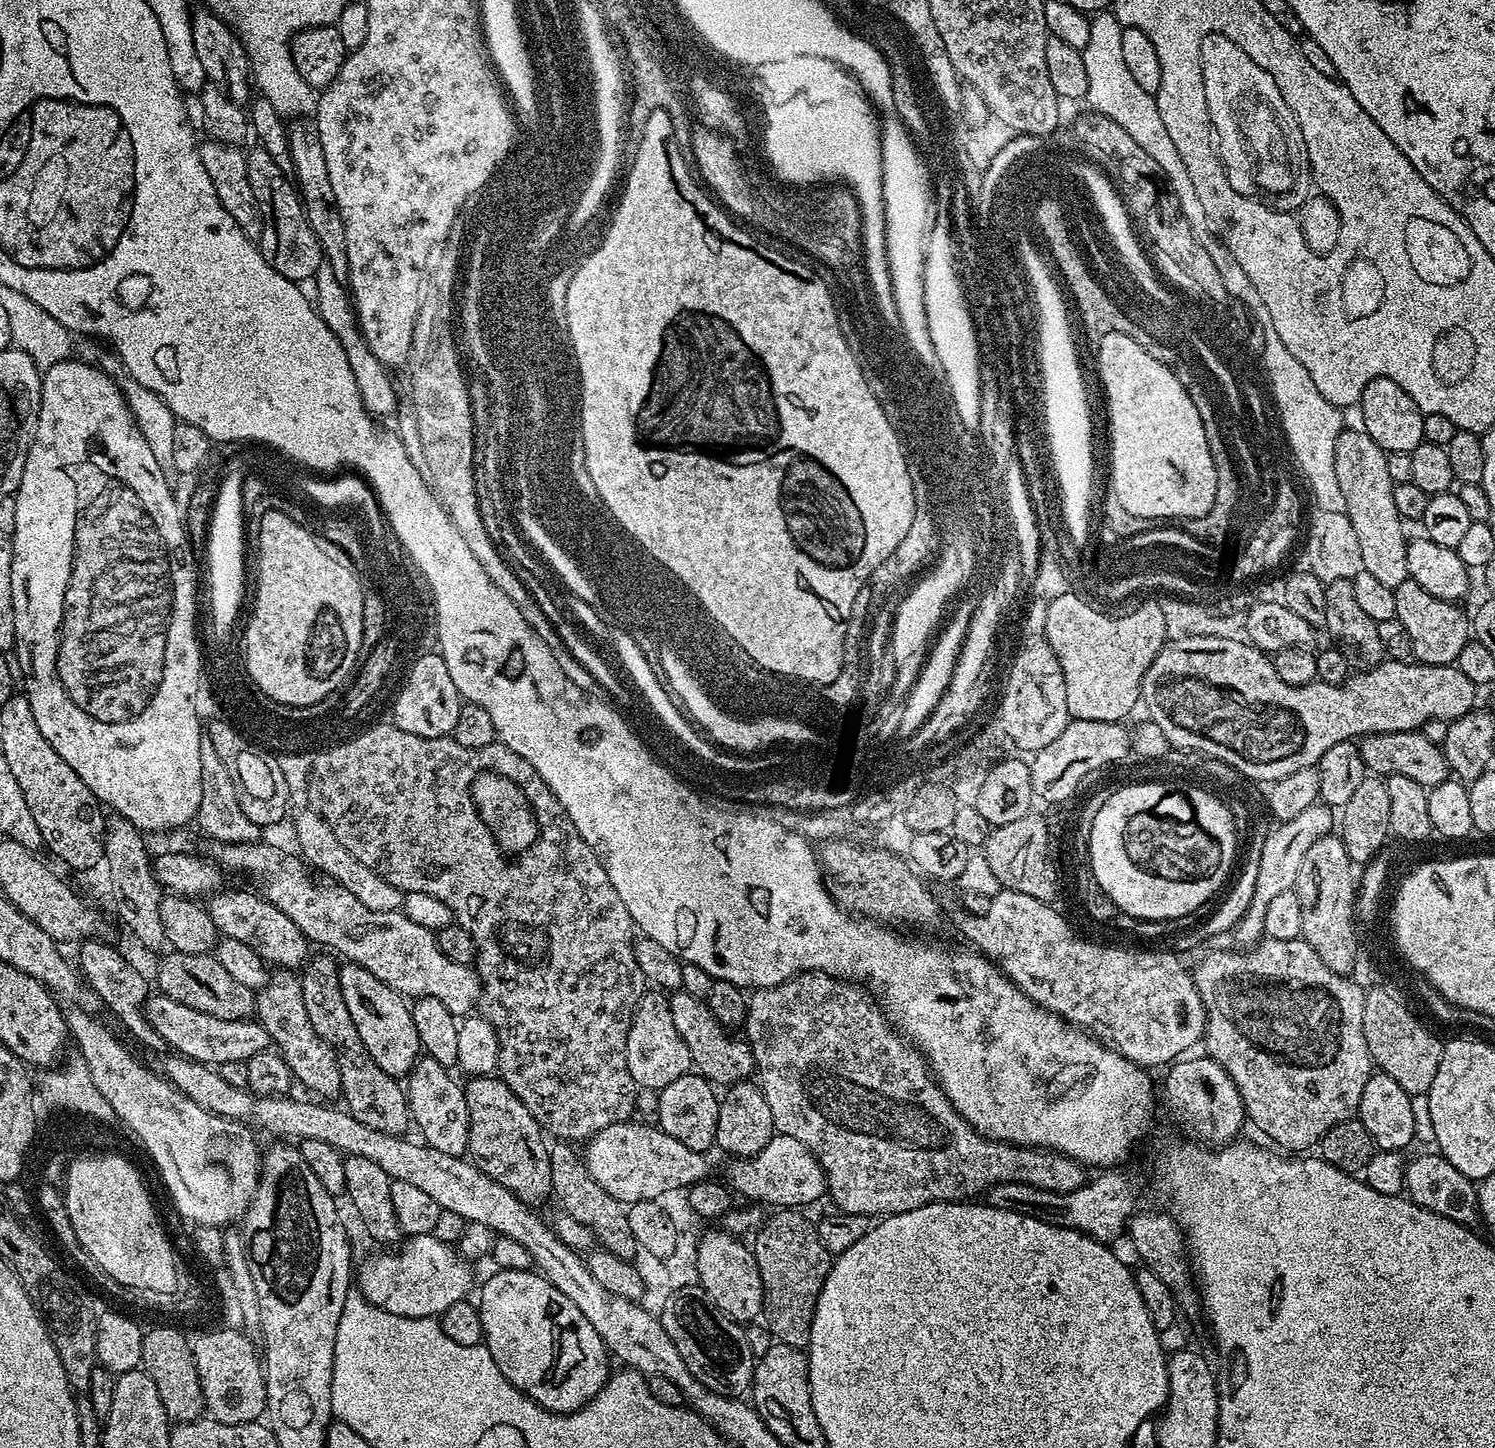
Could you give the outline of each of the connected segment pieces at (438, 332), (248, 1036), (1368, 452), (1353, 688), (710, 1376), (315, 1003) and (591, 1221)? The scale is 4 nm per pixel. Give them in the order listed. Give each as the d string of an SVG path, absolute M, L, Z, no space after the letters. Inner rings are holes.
M443 247L435 257L421 293L408 363L412 394L410 408L418 420L424 458L427 459L430 475L434 479L433 489L437 492L440 503L444 505L455 528L465 539L466 546L473 551L474 558L481 563L482 570L514 602L514 606L520 609L522 599L532 602L535 598L526 587L525 581L517 576L518 572L503 559L498 548L491 542L486 526L482 523L481 510L477 502L474 424L469 381L458 360L452 332L452 304L458 270L458 252L448 247Z
M158 992L149 997L145 1004L147 1020L158 1034L169 1044L169 1047L179 1055L196 1060L201 1064L218 1066L222 1062L247 1061L256 1052L269 1051L270 1041L266 1030L259 1021L215 1018L204 1011L190 1009L175 1002L168 995Z
M1345 430L1338 434L1334 442L1334 474L1338 474L1338 486L1346 498L1346 512L1350 518L1350 526L1354 526L1354 534L1358 538L1358 546L1362 549L1362 562L1364 571L1374 574L1386 586L1393 589L1408 579L1406 570L1406 550L1408 549L1409 537L1404 536L1405 521L1401 520L1398 510L1394 510L1394 490L1390 469L1386 467L1388 453L1370 438L1367 432L1357 430Z
M1213 634L1188 638L1186 644L1192 648L1165 646L1161 648L1158 655L1154 658L1154 662L1150 662L1150 666L1140 683L1140 695L1143 707L1148 707L1147 719L1151 723L1156 724L1158 730L1162 730L1162 734L1168 739L1168 743L1173 749L1198 752L1204 757L1221 760L1222 763L1228 764L1234 771L1240 772L1241 775L1253 782L1259 782L1259 780L1275 782L1286 778L1286 774L1294 774L1294 770L1302 770L1303 768L1319 765L1322 754L1326 754L1326 750L1330 750L1330 746L1338 746L1338 742L1343 740L1363 738L1372 735L1373 732L1414 732L1423 729L1424 724L1431 720L1444 720L1447 722L1456 720L1475 709L1478 704L1476 702L1478 686L1474 682L1470 682L1470 678L1466 678L1466 674L1462 674L1462 670L1446 664L1422 664L1419 662L1405 662L1403 660L1385 659L1383 663L1374 665L1373 668L1357 671L1355 674L1348 676L1346 686L1323 684L1321 682L1313 682L1304 686L1290 686L1280 679L1270 680L1272 684L1206 684L1206 682L1210 682L1210 678L1208 678L1208 662L1206 662L1206 672L1204 672L1204 654L1232 654L1232 652L1240 654L1240 648L1244 643L1243 639L1237 637ZM1182 676L1188 678L1188 684L1182 684Z
M696 1284L676 1288L667 1295L659 1318L666 1334L670 1334L670 1342L678 1346L678 1354L682 1354L682 1362L686 1362L690 1374L711 1392L743 1397L752 1387L754 1367L754 1357L750 1342L746 1342L744 1328L730 1319Z
M324 956L317 960L309 959L299 977L302 1002L306 1002L306 1015L310 1018L310 1026L314 1026L318 1038L322 1038L322 1042L326 1042L330 1050L334 1050L343 1107L354 1118L358 1118L358 1122L370 1126L370 1130L382 1130L382 1134L391 1136L404 1136L407 1128L410 1128L405 1089L397 1077L386 1074L386 1070L382 1070L382 1066L378 1066L378 1062L370 1058L361 1036L358 1035L358 1026L354 1026L354 1018L350 1018L350 1009L342 999L340 969L337 961L332 960L327 960Z
M556 1142L550 1148L550 1178L552 1179L552 1196L561 1204L563 1215L582 1222L591 1230L595 1243L613 1252L623 1260L632 1260L636 1253L637 1244L630 1232L627 1222L628 1209L618 1198L612 1198L606 1190L602 1190L598 1182L590 1176L585 1161L578 1155L571 1143Z

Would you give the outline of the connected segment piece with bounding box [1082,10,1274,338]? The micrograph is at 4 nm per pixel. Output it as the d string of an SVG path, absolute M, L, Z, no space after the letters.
M1111 10L1097 12L1090 19L1090 38L1082 49L1088 80L1086 104L1089 105L1087 107L1091 111L1102 113L1106 118L1114 118L1114 122L1118 122L1118 126L1122 126L1122 130L1126 130L1126 134L1130 134L1130 138L1134 138L1134 142L1138 142L1138 146L1142 146L1142 150L1146 150L1146 154L1150 154L1150 158L1158 162L1160 173L1164 175L1170 190L1178 198L1178 206L1186 222L1190 222L1190 230L1194 230L1194 238L1198 238L1202 250L1210 254L1214 267L1218 269L1218 274L1222 278L1222 286L1226 286L1229 297L1232 300L1248 301L1253 312L1259 316L1260 323L1266 326L1268 338L1272 338L1270 324L1274 322L1270 318L1270 310L1262 306L1262 298L1258 298L1258 289L1254 286L1254 282L1250 282L1246 270L1238 266L1234 254L1230 254L1230 250L1220 241L1220 237L1209 224L1202 201L1194 191L1194 181L1190 179L1190 174L1186 170L1186 162L1182 162L1182 154L1178 154L1178 146L1174 146L1166 126L1162 123L1162 114L1158 114L1155 95L1142 90L1142 86L1134 82L1130 69L1126 67L1122 51L1123 29Z

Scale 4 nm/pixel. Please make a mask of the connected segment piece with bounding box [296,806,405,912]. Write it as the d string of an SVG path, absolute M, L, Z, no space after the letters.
M304 806L296 816L296 844L300 847L299 855L317 873L350 890L350 894L354 894L354 898L358 898L362 906L383 912L398 912L403 909L405 892L398 890L398 886L386 882L386 878L370 870L370 866L362 866L362 862L358 862L358 858L354 858L354 854L350 854L350 850L346 850L346 846L342 846L338 838L334 838L334 830L310 806Z

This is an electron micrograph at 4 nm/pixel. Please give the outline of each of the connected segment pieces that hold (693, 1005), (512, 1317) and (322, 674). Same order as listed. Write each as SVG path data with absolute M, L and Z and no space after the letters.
M683 990L673 991L668 996L670 1015L674 1017L674 1027L686 1042L686 1050L690 1050L695 1071L713 1085L731 1086L739 1080L749 1079L753 1075L752 1047L747 1039L727 1036L725 1025L719 1024L714 1014L708 1009L705 1001L694 998L694 994L686 994Z
M536 1270L493 1271L493 1276L480 1288L478 1307L482 1318L482 1341L490 1358L494 1358L494 1366L502 1370L505 1378L519 1392L524 1393L534 1402L551 1412L576 1412L584 1404L589 1404L602 1390L608 1380L610 1353L605 1348L602 1338L598 1338L598 1330L586 1322L582 1310L562 1294L544 1275Z
M267 512L258 521L256 532L256 548L260 551L260 561L256 564L256 581L254 587L260 591L259 603L252 608L254 619L252 629L248 634L249 664L251 664L252 675L260 682L260 688L265 696L268 696L276 703L285 704L292 708L310 706L312 703L322 701L331 691L336 690L336 682L345 673L353 673L361 659L360 647L363 640L363 586L357 569L353 567L347 556L341 553L338 546L334 546L327 535L314 532L306 525L299 525L295 517L288 517L280 512Z

